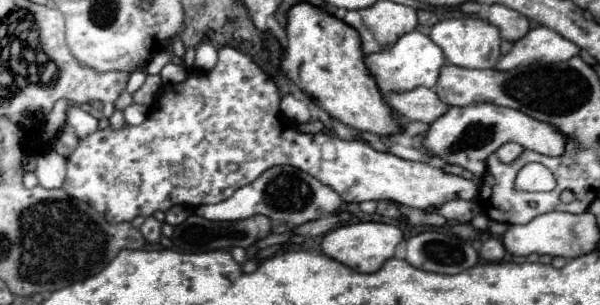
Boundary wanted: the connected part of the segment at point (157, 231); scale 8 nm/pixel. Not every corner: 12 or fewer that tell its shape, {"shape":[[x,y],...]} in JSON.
{"shape":[[147,217],[141,233],[149,243],[161,237],[161,223],[155,217]]}

